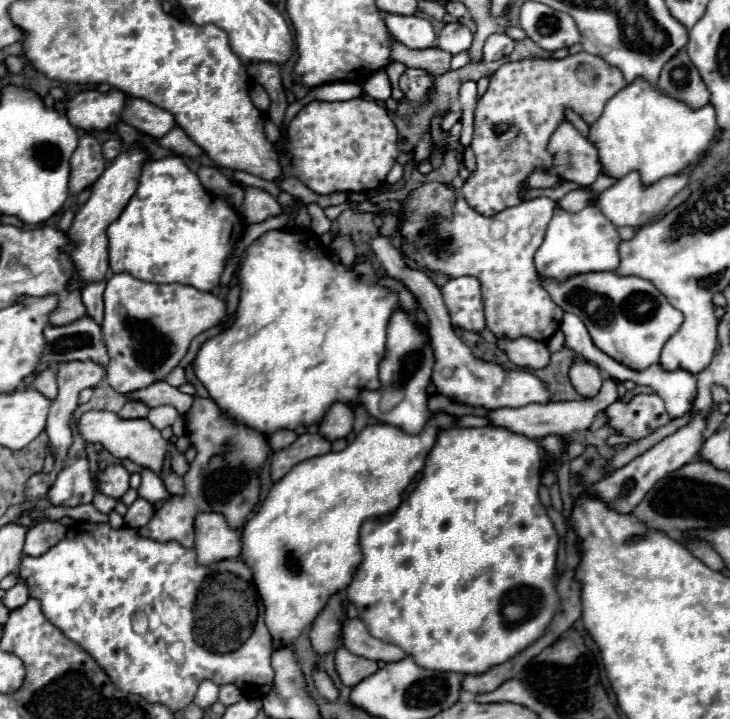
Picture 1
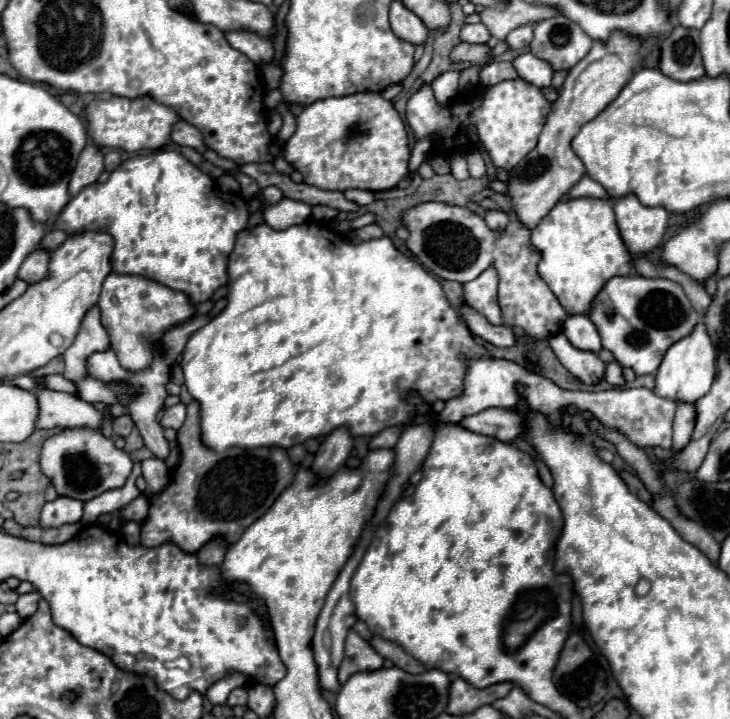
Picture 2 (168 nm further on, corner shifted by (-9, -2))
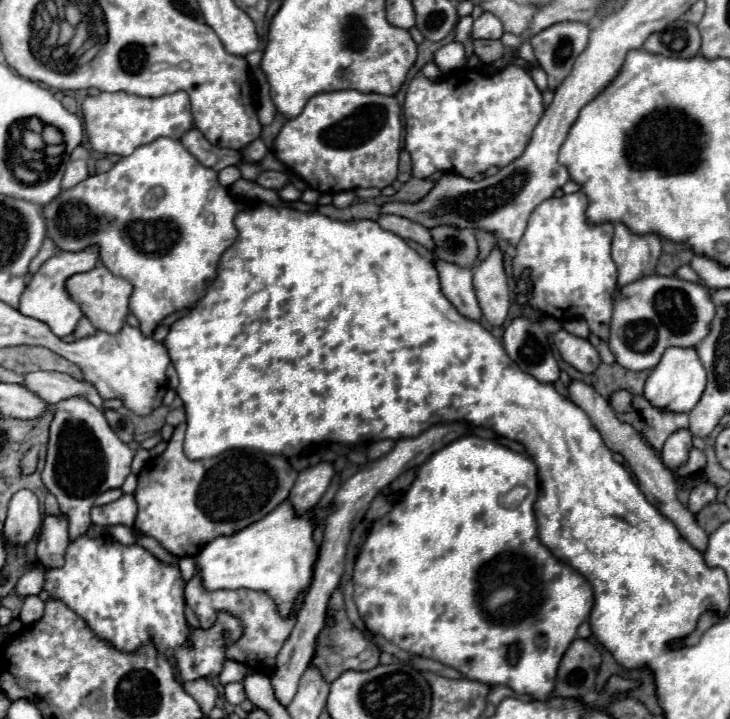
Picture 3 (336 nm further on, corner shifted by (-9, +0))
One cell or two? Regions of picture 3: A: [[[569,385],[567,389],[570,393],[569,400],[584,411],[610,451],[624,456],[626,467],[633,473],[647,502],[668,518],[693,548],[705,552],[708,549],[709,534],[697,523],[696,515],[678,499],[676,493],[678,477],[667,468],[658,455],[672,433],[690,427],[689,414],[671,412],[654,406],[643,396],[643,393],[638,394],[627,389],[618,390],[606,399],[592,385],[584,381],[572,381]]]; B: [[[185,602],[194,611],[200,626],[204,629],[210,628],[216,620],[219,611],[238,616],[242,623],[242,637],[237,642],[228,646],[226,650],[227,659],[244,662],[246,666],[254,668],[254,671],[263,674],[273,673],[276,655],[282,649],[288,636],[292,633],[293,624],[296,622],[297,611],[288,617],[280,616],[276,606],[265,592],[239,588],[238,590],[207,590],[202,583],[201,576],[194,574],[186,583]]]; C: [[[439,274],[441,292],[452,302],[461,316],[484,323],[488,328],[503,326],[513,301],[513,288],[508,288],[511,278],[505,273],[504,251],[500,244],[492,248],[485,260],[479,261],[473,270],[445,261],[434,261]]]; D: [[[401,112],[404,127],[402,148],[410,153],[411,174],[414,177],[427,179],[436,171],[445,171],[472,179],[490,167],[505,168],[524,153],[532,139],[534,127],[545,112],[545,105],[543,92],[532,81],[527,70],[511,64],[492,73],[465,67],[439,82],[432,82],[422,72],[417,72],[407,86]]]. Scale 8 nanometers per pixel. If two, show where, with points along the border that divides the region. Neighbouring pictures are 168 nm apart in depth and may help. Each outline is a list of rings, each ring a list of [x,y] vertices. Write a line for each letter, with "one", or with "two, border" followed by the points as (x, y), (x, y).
A: two, border (609, 399), (608, 402), (611, 410), (622, 421), (628, 423), (657, 453)
B: one
C: two, border (472, 270), (472, 286), (484, 322)
D: one

